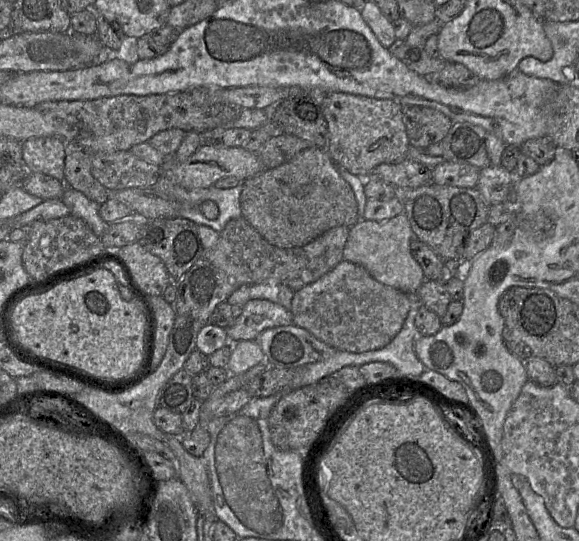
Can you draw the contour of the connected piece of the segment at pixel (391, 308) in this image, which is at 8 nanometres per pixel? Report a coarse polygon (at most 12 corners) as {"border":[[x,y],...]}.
{"border":[[342,260],[294,292],[293,324],[362,353],[400,332],[414,295]]}

